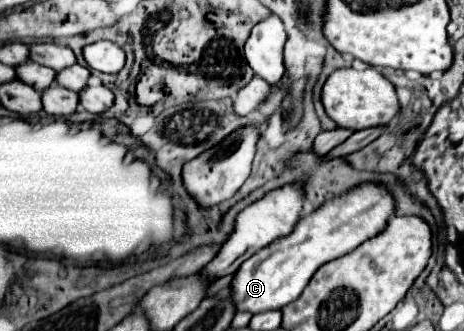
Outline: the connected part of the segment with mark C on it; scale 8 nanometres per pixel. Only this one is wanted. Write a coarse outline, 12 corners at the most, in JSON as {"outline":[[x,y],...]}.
{"outline":[[361,185],[235,271],[235,311],[297,301],[323,263],[383,231],[393,199]]}

